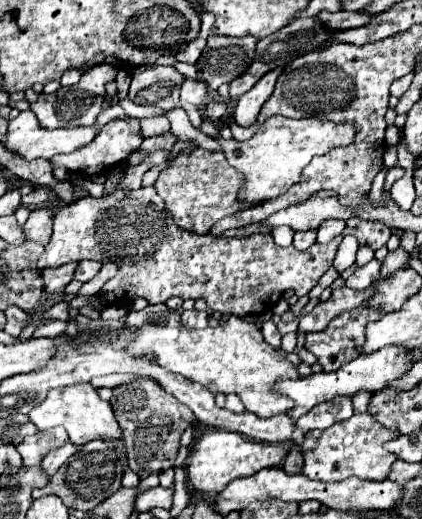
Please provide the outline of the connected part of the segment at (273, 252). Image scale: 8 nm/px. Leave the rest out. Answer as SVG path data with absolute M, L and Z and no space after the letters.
M141 187L137 191L123 191L117 189L111 195L105 195L101 199L85 197L79 199L75 205L65 205L55 215L53 225L53 237L49 245L43 251L43 257L39 257L37 267L59 267L67 261L83 261L93 259L99 263L115 263L119 267L117 275L103 287L101 295L93 297L101 305L101 309L119 305L129 305L129 299L143 297L149 303L165 303L171 297L183 297L183 299L199 299L203 297L207 301L207 307L213 311L225 313L225 315L261 315L265 313L265 305L275 305L277 297L281 297L287 289L293 289L295 295L307 295L317 281L323 277L323 273L333 265L335 253L339 249L343 235L337 235L327 245L315 243L307 251L299 251L293 245L291 247L277 247L271 235L253 235L247 239L237 237L215 237L211 233L197 235L185 229L179 229L167 213L163 199L155 193L155 187Z

